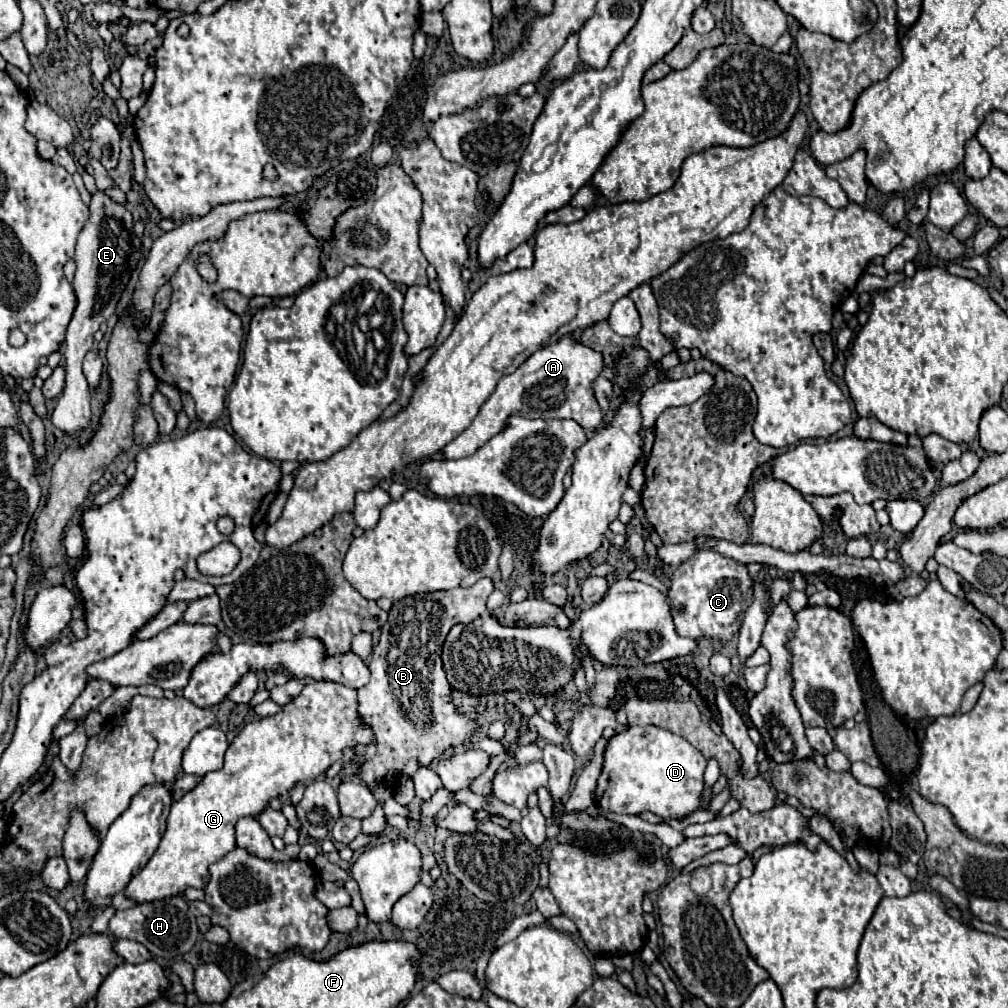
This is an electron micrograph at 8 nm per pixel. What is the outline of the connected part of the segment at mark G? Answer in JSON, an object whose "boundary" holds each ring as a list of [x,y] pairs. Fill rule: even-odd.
{"boundary":[[[308,679],[304,691],[296,699],[292,699],[292,703],[284,705],[282,713],[248,723],[242,729],[242,733],[230,743],[224,755],[224,767],[220,771],[204,775],[202,783],[196,789],[192,789],[188,795],[184,795],[180,801],[172,805],[168,821],[166,821],[166,833],[160,841],[158,851],[150,857],[144,869],[132,877],[132,881],[122,893],[140,905],[140,903],[150,903],[150,901],[160,901],[166,897],[182,895],[186,887],[202,889],[210,879],[208,867],[220,861],[228,851],[236,847],[234,825],[240,817],[246,817],[246,815],[256,817],[262,809],[268,807],[268,799],[288,793],[298,781],[314,779],[320,773],[324,773],[334,761],[342,757],[344,747],[354,747],[356,743],[368,745],[372,743],[372,739],[374,739],[372,731],[362,727],[360,717],[356,715],[354,689],[344,687],[340,683]]]}

